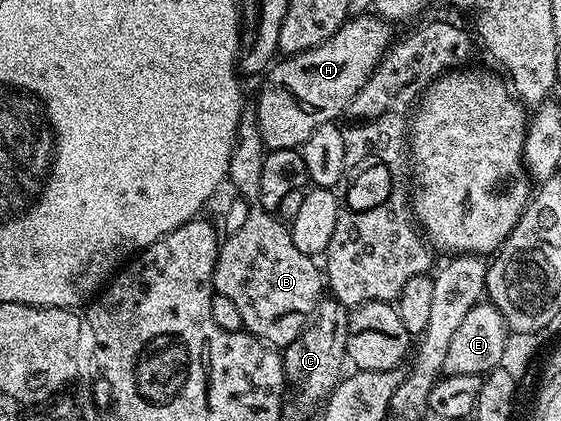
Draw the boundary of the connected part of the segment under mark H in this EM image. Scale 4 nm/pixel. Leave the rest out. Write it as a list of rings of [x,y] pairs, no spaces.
[[[352,16],[341,24],[334,36],[330,36],[322,44],[306,52],[281,57],[263,75],[264,83],[260,86],[260,95],[257,96],[254,105],[257,126],[265,147],[268,150],[295,150],[303,147],[305,140],[319,126],[327,122],[336,122],[343,115],[352,97],[366,84],[376,65],[382,61],[388,47],[392,45],[392,26],[391,21],[379,16]]]

